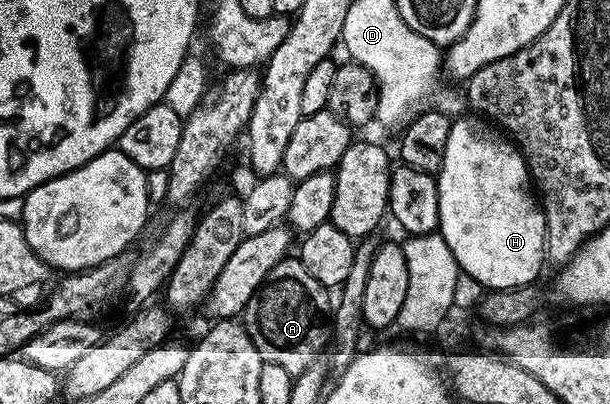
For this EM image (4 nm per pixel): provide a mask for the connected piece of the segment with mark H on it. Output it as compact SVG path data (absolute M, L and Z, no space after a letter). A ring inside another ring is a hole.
M464 114L459 118L453 119L450 138L446 138L446 150L442 158L442 166L436 176L436 185L438 186L438 206L440 207L440 226L439 235L444 237L446 246L454 254L454 258L460 263L461 272L472 275L477 282L483 285L485 289L495 290L497 288L521 288L523 284L531 284L537 278L540 272L540 263L545 263L546 253L544 250L544 235L546 226L544 225L544 210L534 191L532 178L528 174L528 163L520 153L520 149L499 127L493 126L487 119L481 118L476 114Z

